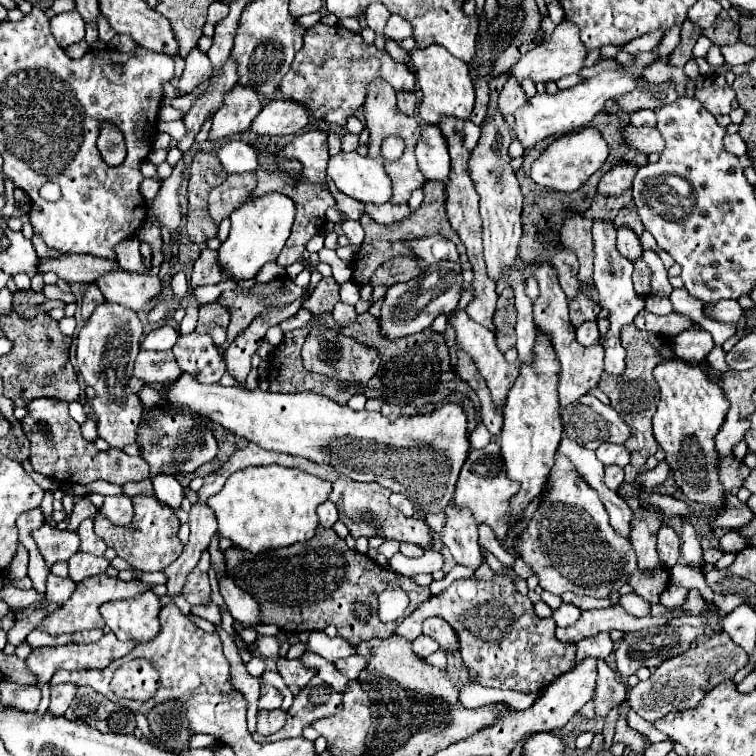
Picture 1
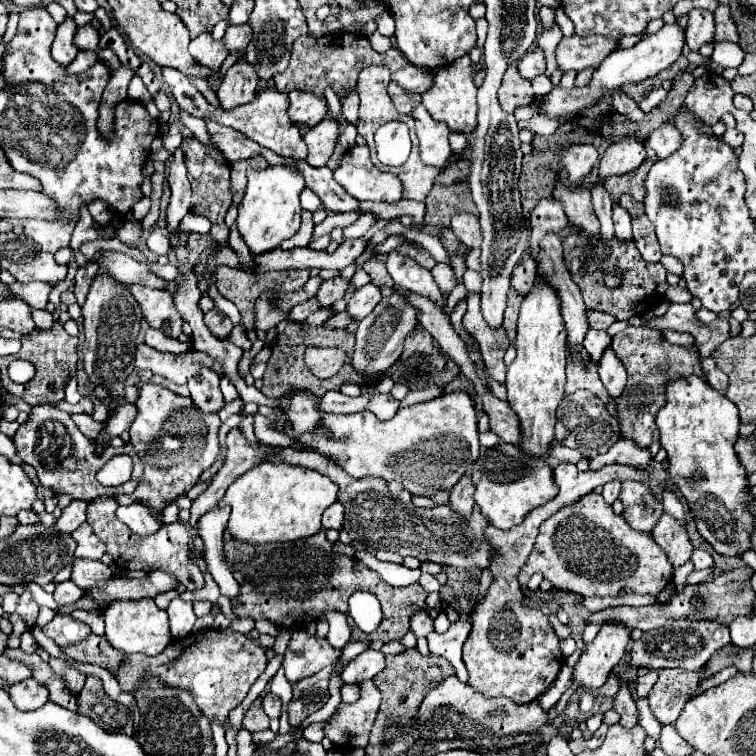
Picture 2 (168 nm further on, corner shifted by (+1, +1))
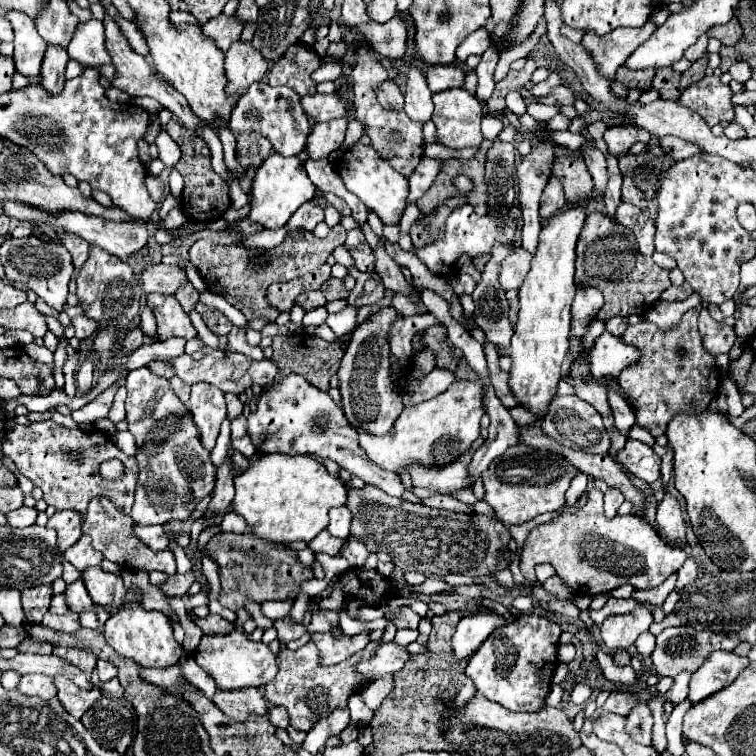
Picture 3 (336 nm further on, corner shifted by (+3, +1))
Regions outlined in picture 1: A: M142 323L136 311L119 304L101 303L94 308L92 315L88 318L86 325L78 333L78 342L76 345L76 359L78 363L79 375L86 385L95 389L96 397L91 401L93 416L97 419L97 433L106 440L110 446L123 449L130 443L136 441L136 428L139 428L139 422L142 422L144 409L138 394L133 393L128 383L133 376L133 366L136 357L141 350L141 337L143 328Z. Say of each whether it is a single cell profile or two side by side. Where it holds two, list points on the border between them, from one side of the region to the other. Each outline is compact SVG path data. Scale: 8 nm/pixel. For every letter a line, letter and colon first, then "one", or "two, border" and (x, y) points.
A: one

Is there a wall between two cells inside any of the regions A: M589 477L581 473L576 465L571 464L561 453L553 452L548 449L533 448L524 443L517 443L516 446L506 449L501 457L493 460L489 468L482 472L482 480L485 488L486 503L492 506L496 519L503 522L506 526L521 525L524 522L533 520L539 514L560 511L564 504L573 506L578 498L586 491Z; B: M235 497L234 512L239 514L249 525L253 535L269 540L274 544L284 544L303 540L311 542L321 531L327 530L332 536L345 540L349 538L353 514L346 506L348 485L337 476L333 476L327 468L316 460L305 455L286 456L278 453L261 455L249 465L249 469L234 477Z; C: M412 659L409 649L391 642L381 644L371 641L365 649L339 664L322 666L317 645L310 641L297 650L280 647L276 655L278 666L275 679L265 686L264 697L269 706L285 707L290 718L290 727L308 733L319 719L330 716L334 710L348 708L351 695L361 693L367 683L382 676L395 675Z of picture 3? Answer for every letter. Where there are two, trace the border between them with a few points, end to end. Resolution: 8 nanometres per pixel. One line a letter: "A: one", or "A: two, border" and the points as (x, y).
A: two, border (580, 473), (570, 481), (566, 488), (564, 493), (564, 501), (566, 503)
B: two, border (345, 505), (334, 506), (328, 512), (329, 521), (327, 527)
C: two, border (380, 643), (371, 657), (362, 661), (356, 667), (360, 673), (371, 680)

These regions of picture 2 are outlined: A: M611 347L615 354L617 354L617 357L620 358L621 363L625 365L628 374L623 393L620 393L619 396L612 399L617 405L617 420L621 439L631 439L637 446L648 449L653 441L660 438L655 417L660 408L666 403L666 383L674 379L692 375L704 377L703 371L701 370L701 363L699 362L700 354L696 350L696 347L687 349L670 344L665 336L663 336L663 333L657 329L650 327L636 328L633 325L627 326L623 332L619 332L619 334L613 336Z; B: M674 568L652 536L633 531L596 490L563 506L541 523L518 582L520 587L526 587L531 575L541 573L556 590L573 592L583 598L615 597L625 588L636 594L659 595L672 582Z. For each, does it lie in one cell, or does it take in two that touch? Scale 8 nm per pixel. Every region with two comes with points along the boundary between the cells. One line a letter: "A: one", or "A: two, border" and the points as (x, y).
A: one
B: one

